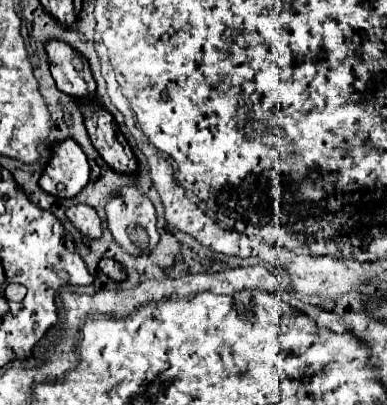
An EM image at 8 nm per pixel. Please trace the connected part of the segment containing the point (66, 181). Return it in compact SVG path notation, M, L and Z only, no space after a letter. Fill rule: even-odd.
M67 139L53 147L53 157L47 163L39 187L59 199L75 197L89 183L89 163L85 153Z

